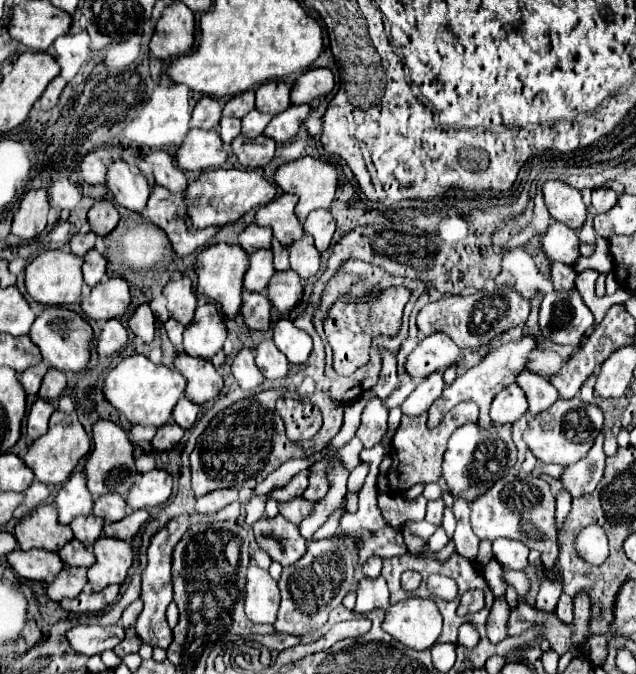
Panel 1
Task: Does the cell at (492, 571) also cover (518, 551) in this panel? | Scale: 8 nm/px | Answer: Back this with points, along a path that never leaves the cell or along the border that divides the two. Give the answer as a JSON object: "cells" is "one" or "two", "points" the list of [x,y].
{"cells":"two","points":[[494,558],[502,565],[504,571]]}

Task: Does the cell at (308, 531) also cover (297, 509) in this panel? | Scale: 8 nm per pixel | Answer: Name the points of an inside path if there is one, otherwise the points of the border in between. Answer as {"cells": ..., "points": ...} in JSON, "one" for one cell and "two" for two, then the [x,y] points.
{"cells":"two","points":[[298,526],[307,517],[312,515]]}

